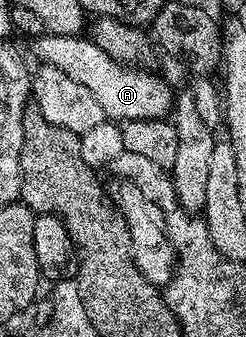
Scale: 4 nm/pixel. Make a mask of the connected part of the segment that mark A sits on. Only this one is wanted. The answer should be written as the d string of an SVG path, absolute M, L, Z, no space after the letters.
M43 34L33 41L34 52L42 64L56 66L64 70L72 82L80 82L96 102L100 102L103 113L111 121L123 120L160 120L171 111L175 93L158 76L142 72L141 67L118 64L111 56L104 54L93 40L85 35L51 36Z

